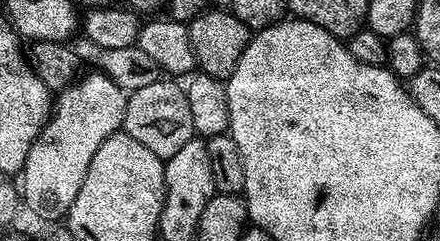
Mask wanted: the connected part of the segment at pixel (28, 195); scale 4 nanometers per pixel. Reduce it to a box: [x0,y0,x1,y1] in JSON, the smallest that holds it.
[21,70,127,222]

